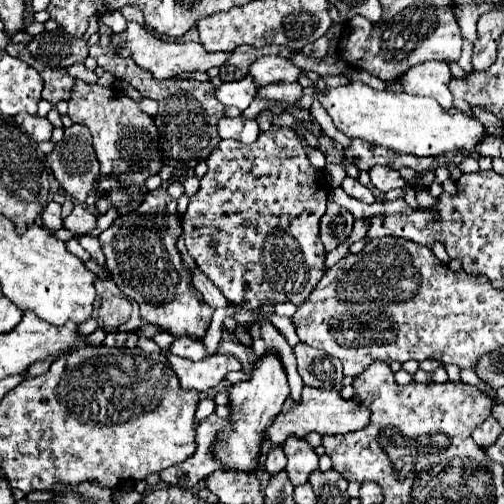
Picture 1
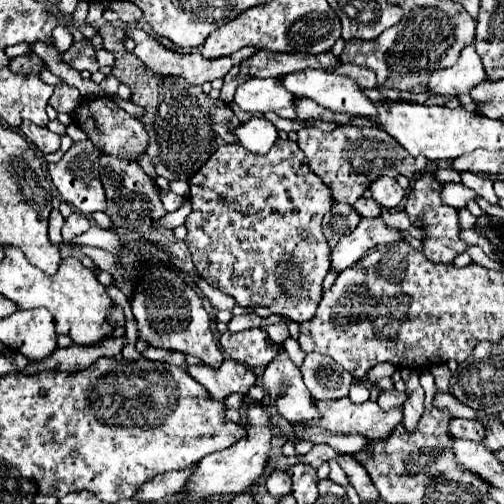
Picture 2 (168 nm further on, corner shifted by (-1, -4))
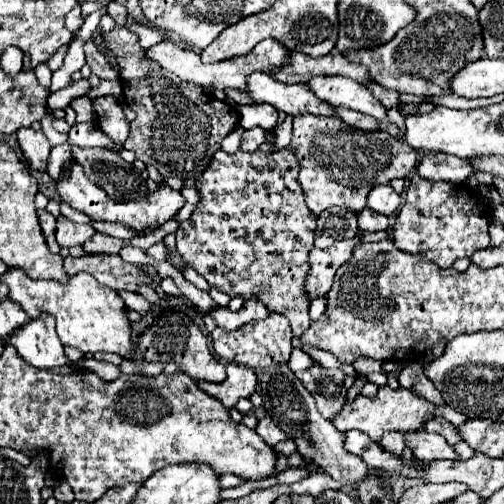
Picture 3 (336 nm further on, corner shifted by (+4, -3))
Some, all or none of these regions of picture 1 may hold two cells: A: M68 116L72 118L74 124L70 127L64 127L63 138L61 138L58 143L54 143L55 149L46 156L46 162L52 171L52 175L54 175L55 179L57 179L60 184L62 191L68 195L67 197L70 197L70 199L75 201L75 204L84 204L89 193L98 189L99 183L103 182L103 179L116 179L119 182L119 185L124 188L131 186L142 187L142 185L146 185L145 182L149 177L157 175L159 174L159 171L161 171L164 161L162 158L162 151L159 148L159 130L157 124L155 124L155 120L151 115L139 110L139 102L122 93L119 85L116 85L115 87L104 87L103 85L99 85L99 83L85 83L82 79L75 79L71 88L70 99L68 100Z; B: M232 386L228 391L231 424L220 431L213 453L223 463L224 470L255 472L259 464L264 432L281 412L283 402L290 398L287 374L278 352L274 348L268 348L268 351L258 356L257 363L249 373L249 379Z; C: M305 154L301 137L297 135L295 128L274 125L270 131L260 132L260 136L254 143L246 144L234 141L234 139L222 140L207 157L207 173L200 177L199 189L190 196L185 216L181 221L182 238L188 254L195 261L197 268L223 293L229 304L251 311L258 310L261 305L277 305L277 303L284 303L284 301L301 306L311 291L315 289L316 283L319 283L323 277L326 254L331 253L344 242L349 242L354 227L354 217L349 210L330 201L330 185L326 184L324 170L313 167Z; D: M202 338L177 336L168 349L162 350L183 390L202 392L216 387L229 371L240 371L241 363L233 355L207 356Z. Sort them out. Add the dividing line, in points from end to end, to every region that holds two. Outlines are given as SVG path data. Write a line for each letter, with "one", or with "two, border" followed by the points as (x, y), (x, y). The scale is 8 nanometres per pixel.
A: two, border (74, 123), (82, 123), (90, 133), (91, 146), (99, 166), (93, 182), (95, 189)
B: one
C: two, border (329, 200), (325, 204), (325, 210), (319, 219), (319, 239), (326, 253)
D: two, border (167, 349), (174, 354), (194, 360), (207, 357)

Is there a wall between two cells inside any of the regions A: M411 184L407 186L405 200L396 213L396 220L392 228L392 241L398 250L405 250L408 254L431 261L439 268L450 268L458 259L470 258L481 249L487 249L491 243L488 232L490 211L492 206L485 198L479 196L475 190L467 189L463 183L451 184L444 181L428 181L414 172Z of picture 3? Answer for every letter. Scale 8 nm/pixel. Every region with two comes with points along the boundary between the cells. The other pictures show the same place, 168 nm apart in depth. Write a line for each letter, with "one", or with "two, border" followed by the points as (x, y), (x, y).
A: one

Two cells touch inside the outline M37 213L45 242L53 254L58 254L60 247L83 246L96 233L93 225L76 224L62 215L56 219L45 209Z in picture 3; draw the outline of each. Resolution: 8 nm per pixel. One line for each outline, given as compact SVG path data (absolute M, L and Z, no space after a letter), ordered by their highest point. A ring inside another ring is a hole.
M37 210L39 224L41 225L41 231L45 237L47 247L53 254L58 254L60 251L59 243L56 239L56 218L53 214L47 212L47 210Z
M62 215L56 219L56 239L60 247L83 246L95 233L93 225L76 224Z

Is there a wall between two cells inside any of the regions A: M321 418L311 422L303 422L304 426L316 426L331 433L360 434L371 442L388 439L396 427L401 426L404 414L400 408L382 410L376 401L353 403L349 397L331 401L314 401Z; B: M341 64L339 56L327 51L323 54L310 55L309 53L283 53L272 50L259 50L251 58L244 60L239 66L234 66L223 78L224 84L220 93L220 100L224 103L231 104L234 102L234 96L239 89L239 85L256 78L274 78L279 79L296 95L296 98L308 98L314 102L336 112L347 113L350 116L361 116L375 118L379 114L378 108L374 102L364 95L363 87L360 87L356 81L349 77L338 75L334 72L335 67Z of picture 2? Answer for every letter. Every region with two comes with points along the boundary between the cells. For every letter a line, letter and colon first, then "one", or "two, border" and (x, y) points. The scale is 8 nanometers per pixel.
A: one
B: two, border (333, 69), (304, 68), (285, 74), (279, 80)

